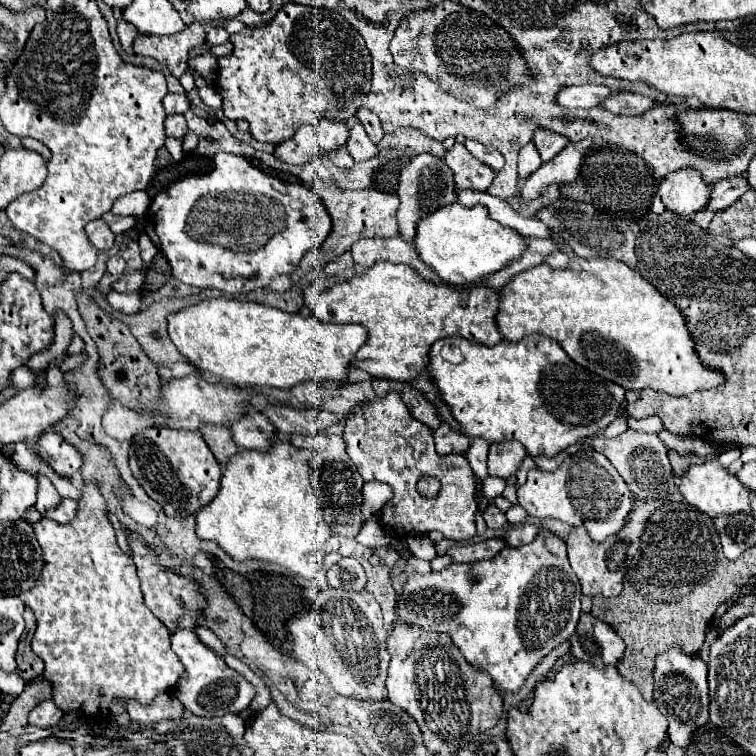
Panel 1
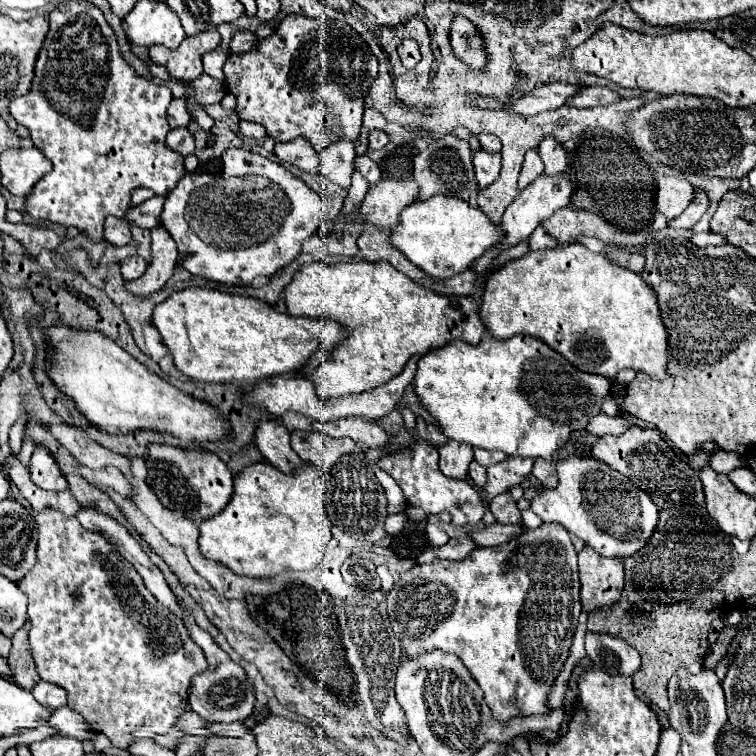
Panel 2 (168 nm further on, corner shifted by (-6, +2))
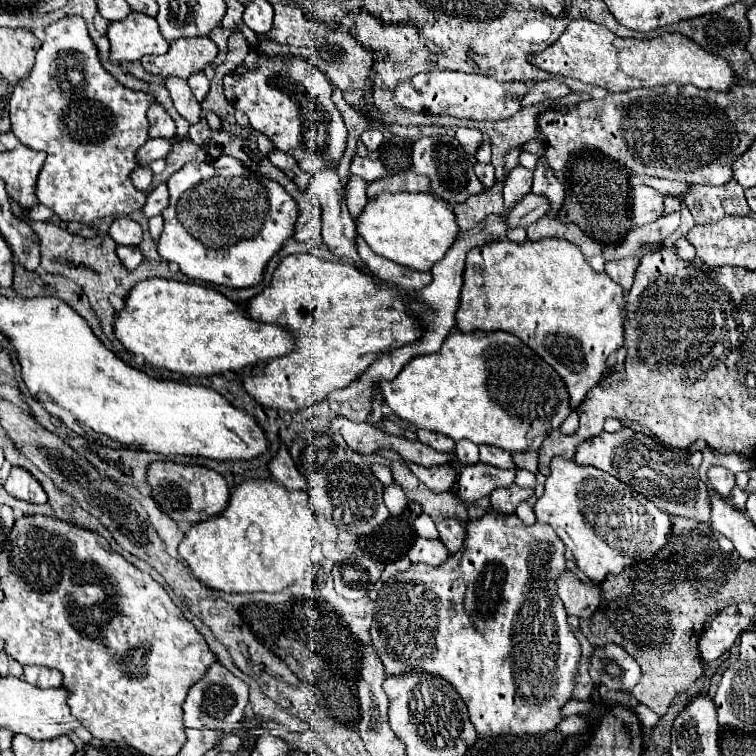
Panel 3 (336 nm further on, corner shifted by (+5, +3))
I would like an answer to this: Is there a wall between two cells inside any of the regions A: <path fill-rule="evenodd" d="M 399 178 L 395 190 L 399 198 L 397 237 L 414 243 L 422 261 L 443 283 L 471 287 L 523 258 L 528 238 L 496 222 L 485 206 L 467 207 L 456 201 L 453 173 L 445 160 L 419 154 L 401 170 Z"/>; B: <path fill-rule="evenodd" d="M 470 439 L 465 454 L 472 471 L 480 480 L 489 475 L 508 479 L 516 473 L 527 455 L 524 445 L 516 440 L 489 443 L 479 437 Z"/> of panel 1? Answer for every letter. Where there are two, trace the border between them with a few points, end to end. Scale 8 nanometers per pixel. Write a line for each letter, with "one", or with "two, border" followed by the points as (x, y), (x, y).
A: two, border (455, 201), (435, 209), (427, 216), (423, 216), (417, 223), (414, 242)
B: two, border (489, 443), (486, 455), (486, 466), (489, 474)

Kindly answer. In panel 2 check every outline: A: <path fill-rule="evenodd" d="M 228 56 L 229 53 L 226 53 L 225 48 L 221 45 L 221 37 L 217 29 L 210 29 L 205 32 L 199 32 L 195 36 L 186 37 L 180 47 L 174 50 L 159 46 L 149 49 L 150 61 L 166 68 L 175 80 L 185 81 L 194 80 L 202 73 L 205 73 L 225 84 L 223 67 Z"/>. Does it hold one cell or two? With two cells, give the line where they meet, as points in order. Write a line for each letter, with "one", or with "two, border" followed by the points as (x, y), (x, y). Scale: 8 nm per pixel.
A: two, border (222, 47), (209, 51), (202, 57), (203, 72)

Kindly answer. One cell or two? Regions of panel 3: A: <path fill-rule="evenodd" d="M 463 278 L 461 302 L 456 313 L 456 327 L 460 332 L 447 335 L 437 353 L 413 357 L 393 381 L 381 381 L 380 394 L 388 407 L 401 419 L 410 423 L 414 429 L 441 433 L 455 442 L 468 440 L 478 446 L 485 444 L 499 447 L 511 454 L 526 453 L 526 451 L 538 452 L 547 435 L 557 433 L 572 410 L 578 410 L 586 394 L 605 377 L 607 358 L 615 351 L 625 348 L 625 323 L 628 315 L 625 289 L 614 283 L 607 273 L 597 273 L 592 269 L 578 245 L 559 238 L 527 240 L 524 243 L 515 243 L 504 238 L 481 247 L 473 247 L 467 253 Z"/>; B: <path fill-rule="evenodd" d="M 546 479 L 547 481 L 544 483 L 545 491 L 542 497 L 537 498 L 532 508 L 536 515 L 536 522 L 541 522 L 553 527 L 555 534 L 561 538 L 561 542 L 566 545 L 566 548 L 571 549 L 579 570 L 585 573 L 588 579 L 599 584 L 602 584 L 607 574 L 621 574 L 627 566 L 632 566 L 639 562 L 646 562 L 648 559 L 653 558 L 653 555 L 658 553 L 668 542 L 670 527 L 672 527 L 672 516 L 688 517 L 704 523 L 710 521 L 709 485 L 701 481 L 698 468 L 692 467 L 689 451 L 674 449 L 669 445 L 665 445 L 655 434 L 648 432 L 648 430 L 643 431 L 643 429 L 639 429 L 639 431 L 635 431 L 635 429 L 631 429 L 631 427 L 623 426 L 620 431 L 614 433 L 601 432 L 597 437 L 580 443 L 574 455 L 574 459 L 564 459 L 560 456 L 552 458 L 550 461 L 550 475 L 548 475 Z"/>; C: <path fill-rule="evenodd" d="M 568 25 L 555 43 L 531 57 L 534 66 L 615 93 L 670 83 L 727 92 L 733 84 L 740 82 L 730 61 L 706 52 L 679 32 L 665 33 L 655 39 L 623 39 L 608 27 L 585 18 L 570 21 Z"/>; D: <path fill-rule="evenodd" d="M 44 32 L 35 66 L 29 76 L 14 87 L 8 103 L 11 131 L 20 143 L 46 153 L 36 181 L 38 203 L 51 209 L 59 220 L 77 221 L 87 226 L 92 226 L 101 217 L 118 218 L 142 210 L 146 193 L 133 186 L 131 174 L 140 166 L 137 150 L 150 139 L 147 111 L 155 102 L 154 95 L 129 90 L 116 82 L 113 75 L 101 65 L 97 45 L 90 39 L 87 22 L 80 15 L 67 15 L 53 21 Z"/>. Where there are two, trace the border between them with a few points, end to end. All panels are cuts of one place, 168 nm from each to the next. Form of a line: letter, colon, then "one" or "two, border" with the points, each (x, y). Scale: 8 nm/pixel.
A: two, border (460, 332), (476, 329), (504, 330), (518, 336), (562, 379), (572, 409)
B: two, border (573, 460), (616, 476), (640, 492), (654, 506), (672, 515)
C: one
D: one

